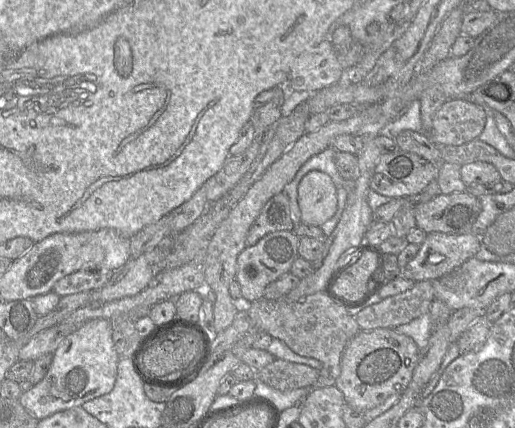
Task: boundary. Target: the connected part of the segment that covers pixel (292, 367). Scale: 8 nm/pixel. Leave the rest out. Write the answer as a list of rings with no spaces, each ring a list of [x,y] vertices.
[[[275,359],[261,370],[256,371],[257,378],[280,391],[312,388],[318,376],[319,371],[311,366],[282,359]]]

